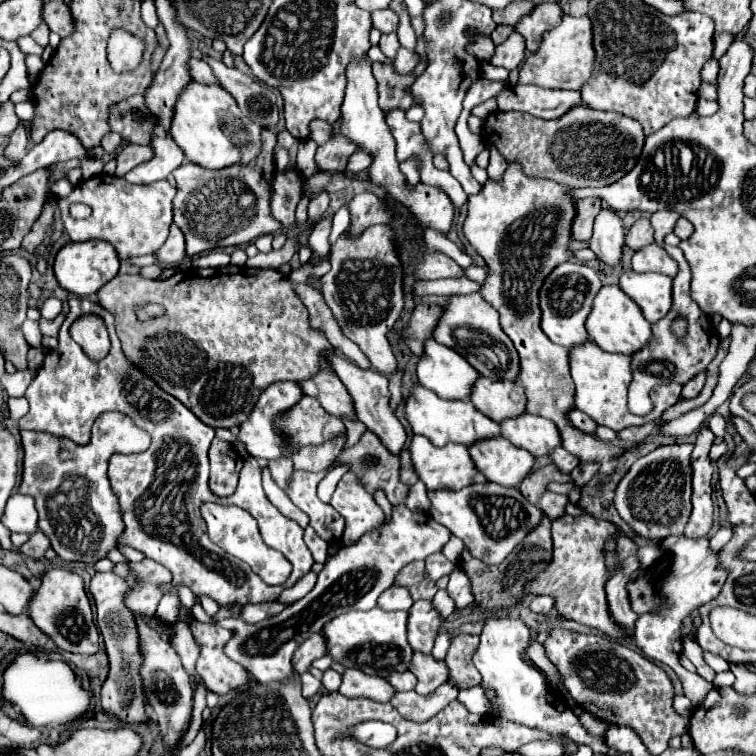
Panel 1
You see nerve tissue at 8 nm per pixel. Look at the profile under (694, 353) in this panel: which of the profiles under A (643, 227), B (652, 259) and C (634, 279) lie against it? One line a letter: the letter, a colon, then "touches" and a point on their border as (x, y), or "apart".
A: touches (652, 228)
B: touches (668, 256)
C: touches (671, 304)

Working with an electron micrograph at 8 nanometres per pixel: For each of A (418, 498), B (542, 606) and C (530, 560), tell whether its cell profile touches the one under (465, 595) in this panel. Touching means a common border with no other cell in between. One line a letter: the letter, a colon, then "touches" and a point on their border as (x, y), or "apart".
A: apart
B: apart
C: touches (470, 581)

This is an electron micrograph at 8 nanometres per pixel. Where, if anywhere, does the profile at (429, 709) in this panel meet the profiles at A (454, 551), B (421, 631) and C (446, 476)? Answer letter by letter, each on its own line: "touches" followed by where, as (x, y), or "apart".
A: apart
B: apart
C: apart

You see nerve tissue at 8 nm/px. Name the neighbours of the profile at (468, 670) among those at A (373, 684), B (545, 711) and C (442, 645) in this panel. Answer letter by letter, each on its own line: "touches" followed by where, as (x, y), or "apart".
A: apart
B: touches (474, 666)
C: touches (448, 648)

